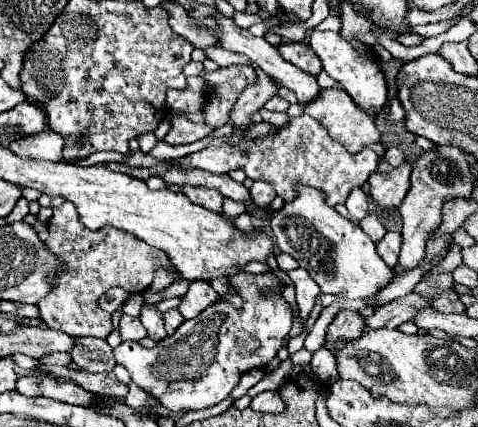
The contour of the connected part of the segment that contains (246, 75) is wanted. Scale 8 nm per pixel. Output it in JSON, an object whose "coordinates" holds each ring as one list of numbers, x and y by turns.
{"coordinates":[[227,66,215,72,203,70,201,78,209,86,203,106,203,122,213,128,221,128,229,122,235,96,241,92,241,88,253,84,255,70,251,66]]}

